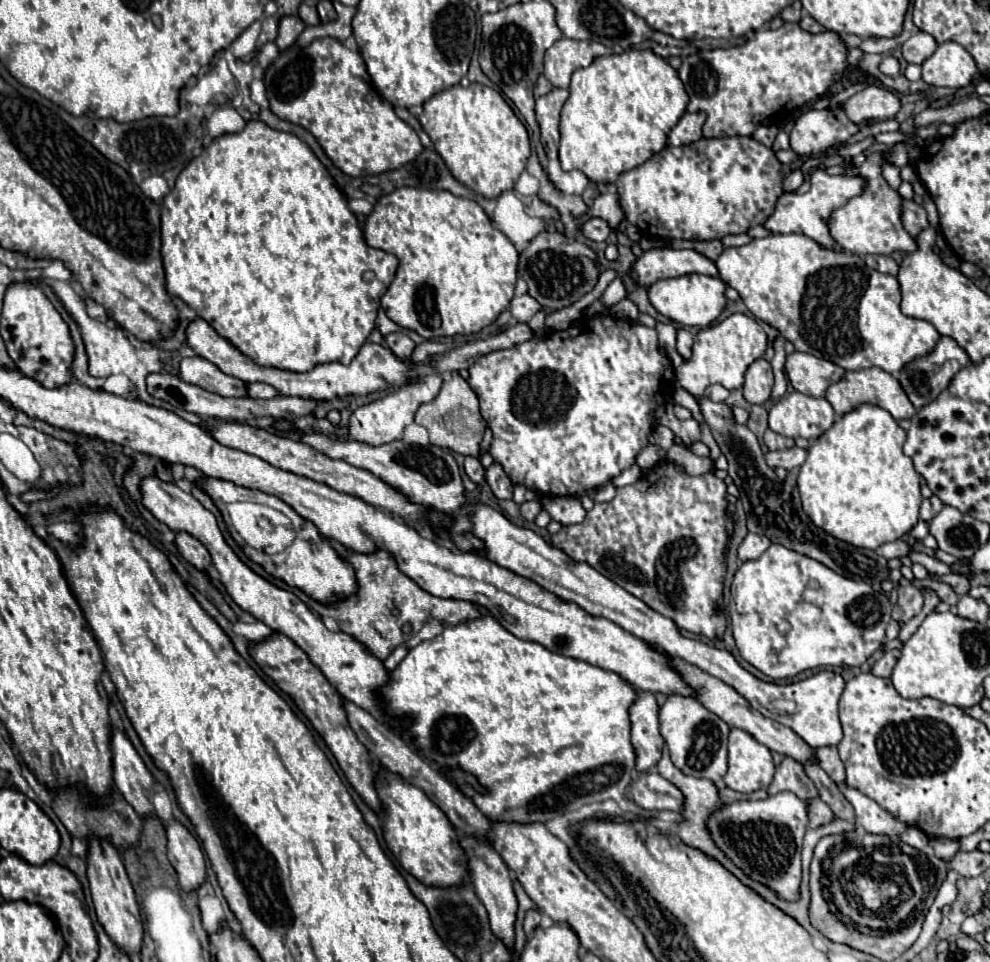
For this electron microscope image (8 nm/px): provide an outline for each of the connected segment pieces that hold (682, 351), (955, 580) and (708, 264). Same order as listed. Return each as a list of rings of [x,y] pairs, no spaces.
[[[678,330],[678,354],[688,360],[692,356],[692,342],[694,342],[694,336],[688,332],[688,330]]]
[[[948,574],[940,576],[940,581],[948,583],[959,596],[968,594],[971,588],[969,579],[962,575]]]
[[[652,248],[646,250],[634,264],[634,274],[642,286],[650,286],[660,278],[676,278],[694,272],[718,276],[716,264],[694,250]]]

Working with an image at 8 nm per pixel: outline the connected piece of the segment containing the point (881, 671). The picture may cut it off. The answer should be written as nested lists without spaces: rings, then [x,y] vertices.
[[[888,650],[882,658],[878,658],[872,666],[872,674],[880,676],[880,678],[888,678],[892,674],[892,668],[896,666],[900,658],[900,650]]]

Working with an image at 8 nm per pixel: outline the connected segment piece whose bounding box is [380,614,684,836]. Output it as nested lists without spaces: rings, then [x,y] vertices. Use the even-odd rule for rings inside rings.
[[[492,614],[488,616],[480,616],[474,620],[466,620],[454,626],[446,626],[444,632],[428,642],[420,642],[416,648],[412,648],[408,652],[408,656],[402,660],[402,664],[390,672],[390,684],[386,684],[384,688],[380,688],[380,694],[384,698],[386,710],[392,716],[410,716],[412,718],[412,726],[408,728],[408,732],[404,734],[404,738],[414,746],[414,750],[426,758],[426,760],[434,760],[434,764],[438,766],[458,766],[470,774],[476,776],[476,780],[488,788],[486,794],[476,792],[470,786],[460,786],[460,792],[466,794],[488,820],[510,820],[510,822],[522,822],[522,824],[530,824],[530,822],[546,822],[550,818],[562,816],[570,810],[578,810],[582,804],[592,804],[592,802],[604,802],[604,800],[616,800],[622,808],[622,812],[626,816],[634,816],[639,820],[646,822],[648,836],[654,836],[657,832],[666,831],[672,824],[684,822],[684,818],[680,813],[673,811],[649,812],[626,802],[622,798],[624,794],[624,786],[630,784],[630,776],[632,770],[636,766],[636,752],[634,746],[630,742],[630,704],[634,704],[634,700],[638,698],[636,688],[626,682],[622,676],[608,672],[604,668],[592,666],[588,662],[570,658],[570,656],[562,656],[556,652],[550,652],[548,648],[536,644],[536,642],[526,642],[520,640],[516,636],[512,636]]]

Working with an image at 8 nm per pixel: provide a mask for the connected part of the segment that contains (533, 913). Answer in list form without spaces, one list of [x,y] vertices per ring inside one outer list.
[[[528,910],[526,916],[524,916],[524,932],[530,934],[534,932],[534,928],[542,922],[542,914],[538,910]]]

